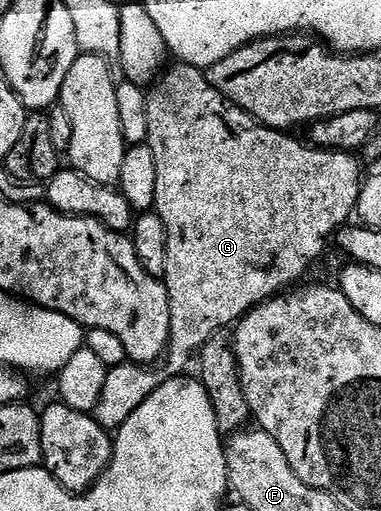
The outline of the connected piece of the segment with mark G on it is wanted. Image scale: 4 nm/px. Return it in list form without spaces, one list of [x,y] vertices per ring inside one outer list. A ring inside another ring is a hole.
[[[177,62],[175,66],[172,68],[169,66],[148,91],[150,133],[147,145],[154,153],[154,165],[158,165],[158,189],[156,190],[154,210],[162,217],[162,225],[166,225],[166,273],[162,278],[170,301],[168,349],[162,359],[164,371],[155,371],[157,369],[155,366],[141,365],[131,361],[108,368],[106,385],[102,388],[101,396],[98,397],[98,405],[94,405],[90,414],[93,419],[98,421],[98,425],[102,425],[110,433],[119,431],[120,426],[134,413],[134,409],[138,409],[138,405],[142,405],[142,401],[146,401],[146,397],[155,393],[167,379],[183,376],[187,372],[184,370],[191,363],[193,366],[194,360],[206,345],[206,341],[210,341],[210,337],[227,332],[229,328],[239,323],[248,312],[253,311],[259,303],[265,303],[266,300],[281,294],[285,289],[299,284],[301,282],[299,279],[323,257],[324,250],[328,247],[328,238],[331,235],[333,238],[340,228],[351,220],[348,218],[353,218],[362,186],[361,160],[355,154],[347,151],[323,151],[321,147],[309,145],[307,142],[305,142],[306,144],[299,143],[298,140],[291,139],[293,137],[291,134],[275,131],[265,123],[259,123],[256,118],[248,115],[238,105],[234,105],[229,99],[222,97],[222,93],[218,93],[218,89],[214,89],[210,85],[210,81],[201,68],[191,67],[188,63],[182,62]]]

